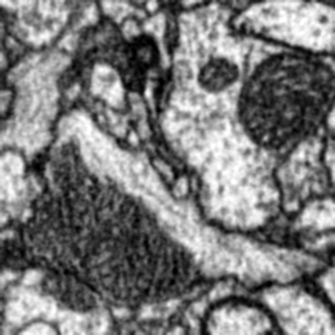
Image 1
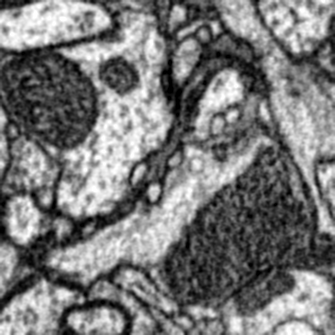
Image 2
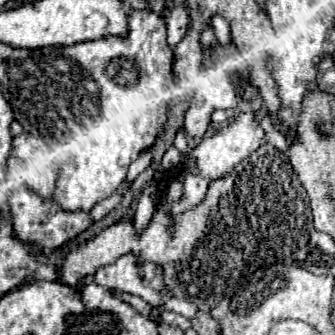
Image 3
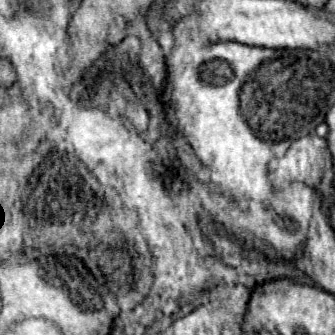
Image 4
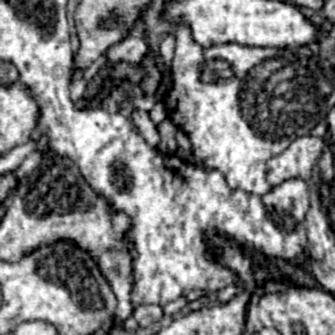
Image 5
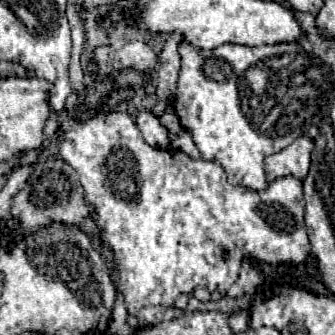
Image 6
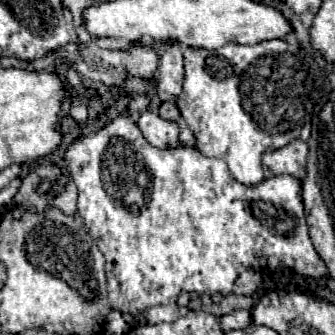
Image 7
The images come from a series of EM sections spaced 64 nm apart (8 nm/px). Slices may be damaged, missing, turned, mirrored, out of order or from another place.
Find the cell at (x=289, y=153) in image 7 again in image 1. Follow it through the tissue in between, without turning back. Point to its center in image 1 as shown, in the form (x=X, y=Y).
(x=301, y=175)

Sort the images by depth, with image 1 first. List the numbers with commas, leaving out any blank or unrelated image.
1, 2, 3, 4, 5, 6, 7

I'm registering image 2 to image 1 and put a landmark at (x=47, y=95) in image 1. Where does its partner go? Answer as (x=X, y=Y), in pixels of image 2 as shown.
(x=287, y=95)

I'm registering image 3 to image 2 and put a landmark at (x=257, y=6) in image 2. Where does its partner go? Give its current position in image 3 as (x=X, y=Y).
(x=261, y=4)

